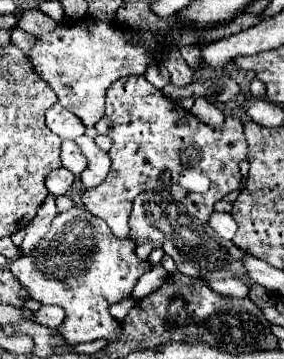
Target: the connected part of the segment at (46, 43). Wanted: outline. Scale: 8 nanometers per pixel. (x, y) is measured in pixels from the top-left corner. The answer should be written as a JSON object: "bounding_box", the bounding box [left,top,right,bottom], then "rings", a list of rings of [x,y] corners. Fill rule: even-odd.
{"bounding_box":[31,18,149,128],"rings":[[[89,18],[65,24],[47,36],[37,36],[31,48],[31,64],[35,72],[57,94],[59,104],[73,112],[87,128],[93,128],[105,112],[107,88],[125,76],[143,74],[149,56],[143,48],[131,44],[133,36],[113,22],[95,22]]]}

